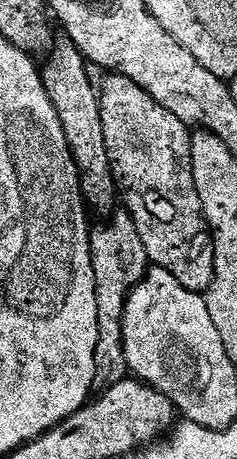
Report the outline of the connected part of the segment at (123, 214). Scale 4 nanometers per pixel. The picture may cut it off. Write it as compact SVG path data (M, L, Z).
M118 209L109 216L107 223L93 228L90 233L90 252L96 277L96 313L98 314L98 336L96 337L95 388L105 389L127 378L130 366L124 357L124 333L122 314L130 291L144 278L152 264L140 233L136 233L136 221L129 211Z

